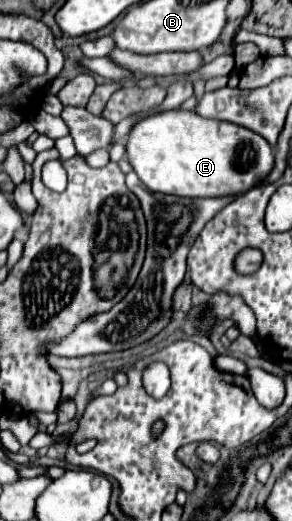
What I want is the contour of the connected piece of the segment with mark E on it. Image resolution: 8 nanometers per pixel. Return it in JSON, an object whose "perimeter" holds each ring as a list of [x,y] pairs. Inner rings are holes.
{"perimeter":[[[172,109],[146,115],[128,133],[126,157],[150,191],[178,197],[222,197],[250,191],[274,165],[270,143],[236,123]]]}

